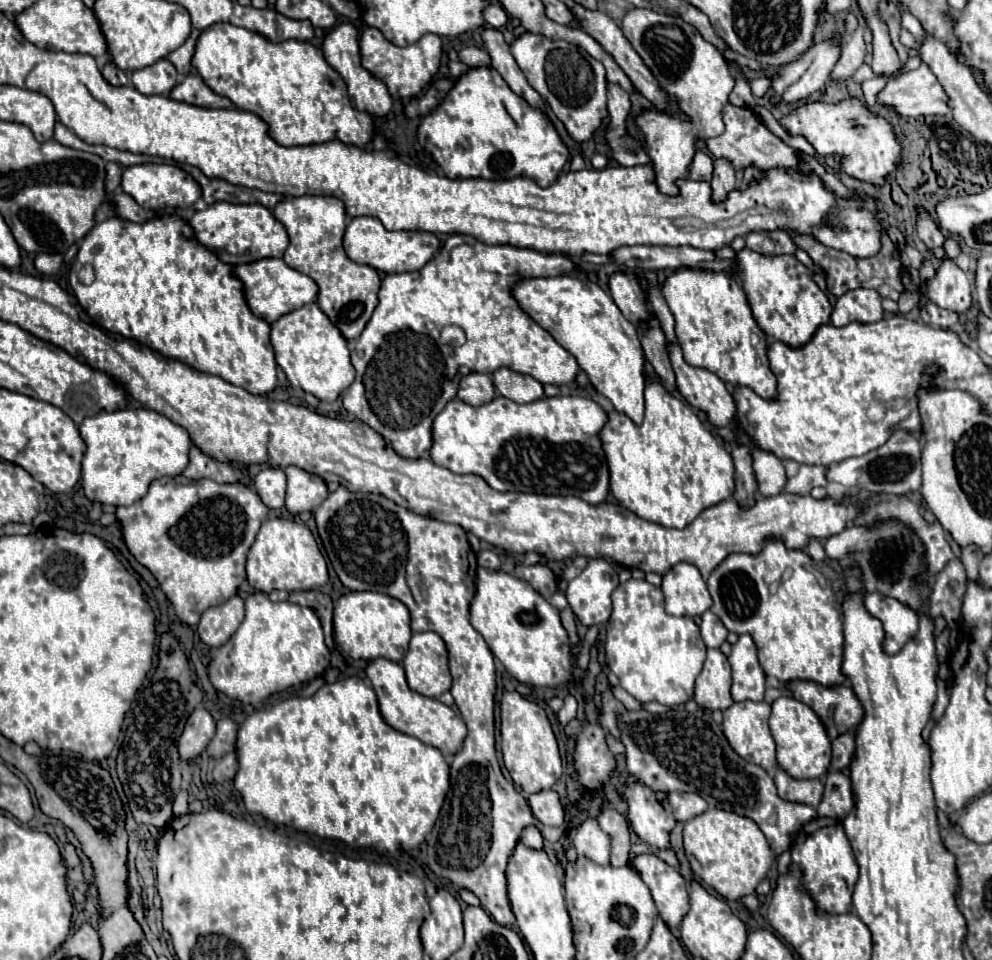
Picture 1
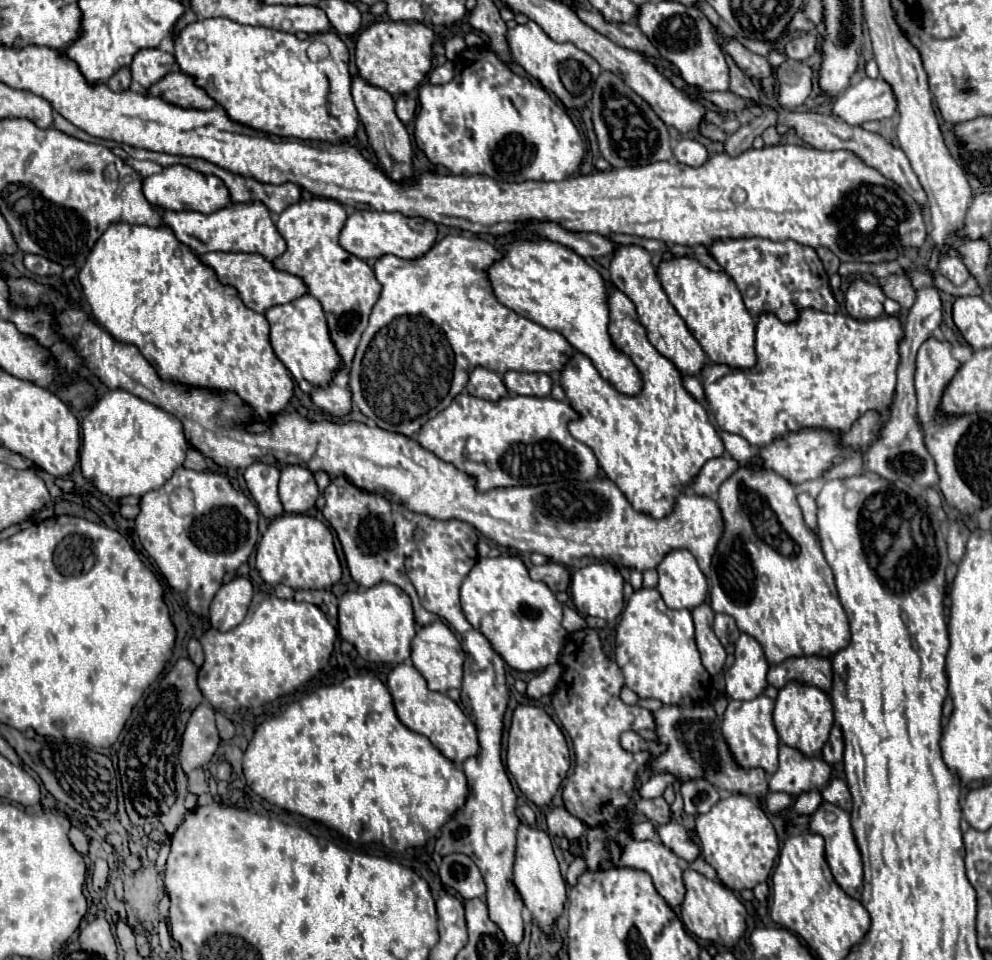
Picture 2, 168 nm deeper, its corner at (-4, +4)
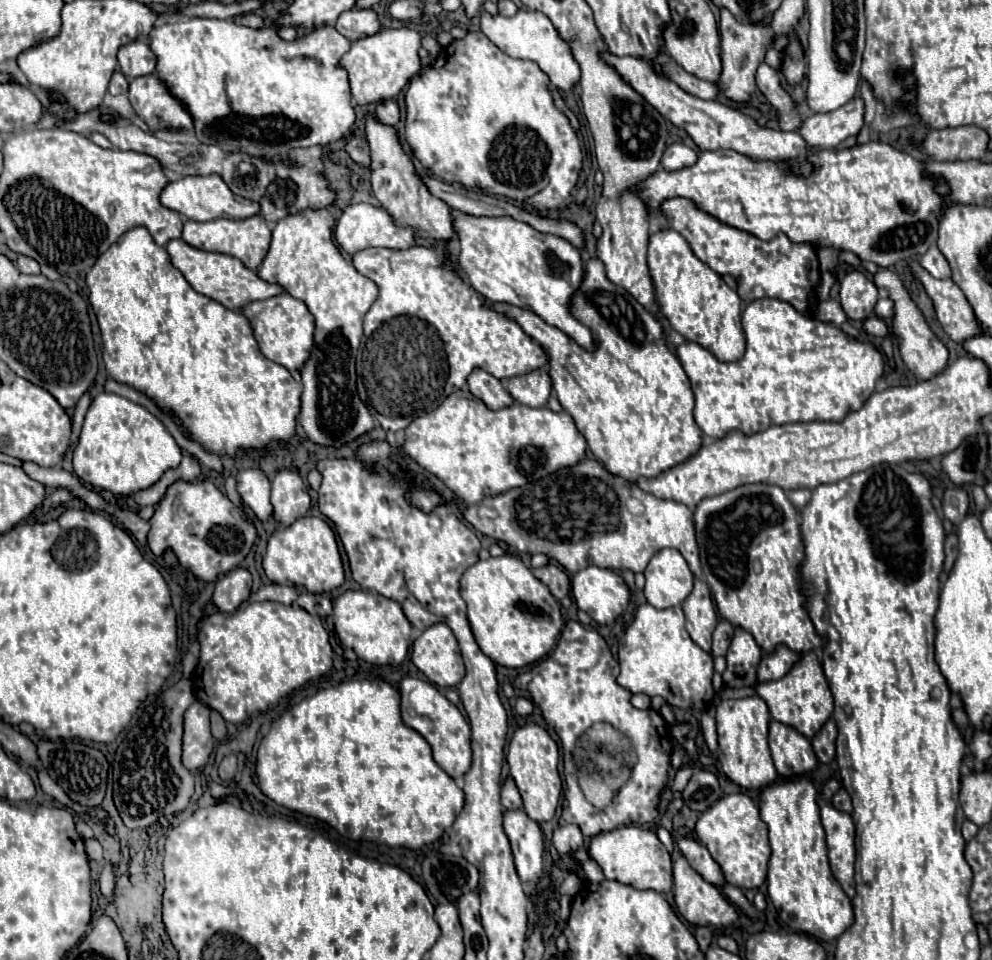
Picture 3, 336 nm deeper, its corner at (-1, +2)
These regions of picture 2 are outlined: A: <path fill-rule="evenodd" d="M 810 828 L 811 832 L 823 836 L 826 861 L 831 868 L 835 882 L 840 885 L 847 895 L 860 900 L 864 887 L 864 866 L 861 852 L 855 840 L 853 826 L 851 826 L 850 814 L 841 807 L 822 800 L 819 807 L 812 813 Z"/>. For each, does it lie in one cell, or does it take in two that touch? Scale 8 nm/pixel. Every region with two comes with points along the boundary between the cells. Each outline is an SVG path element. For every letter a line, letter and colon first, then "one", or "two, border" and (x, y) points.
A: one

